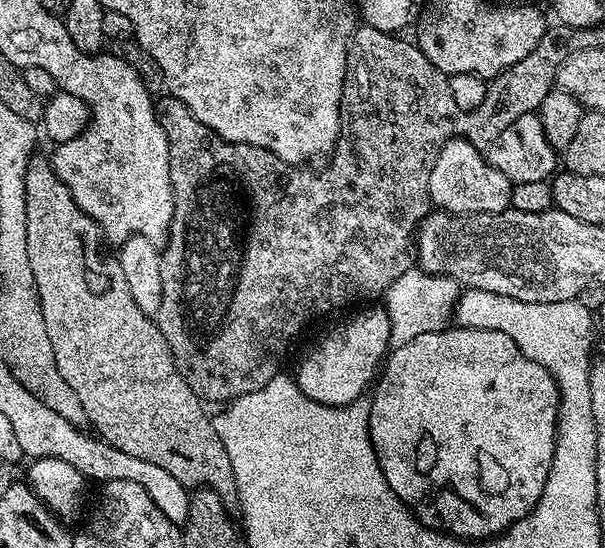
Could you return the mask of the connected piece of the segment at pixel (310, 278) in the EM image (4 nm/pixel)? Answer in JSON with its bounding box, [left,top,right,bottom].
[154,24,540,403]

